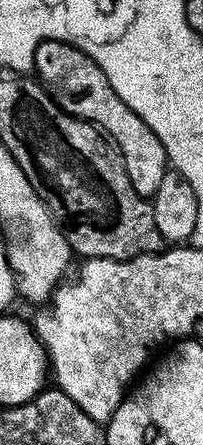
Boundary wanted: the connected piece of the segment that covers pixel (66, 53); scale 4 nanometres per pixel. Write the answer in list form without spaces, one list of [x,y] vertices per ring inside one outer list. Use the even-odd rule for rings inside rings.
[[[54,39],[43,41],[39,49],[35,49],[33,66],[41,86],[68,115],[95,123],[108,132],[112,142],[123,153],[131,185],[135,185],[139,194],[152,197],[167,173],[169,158],[165,156],[157,134],[126,105],[119,93],[115,93],[103,69],[99,69],[99,65],[95,65],[95,61],[91,61],[91,57],[87,57],[87,53],[83,53],[75,45],[60,43]]]

